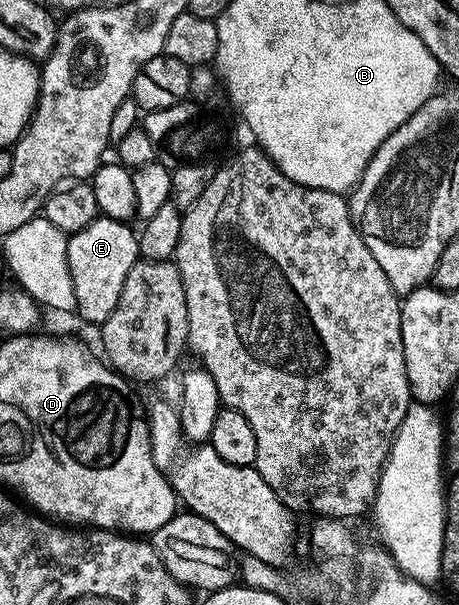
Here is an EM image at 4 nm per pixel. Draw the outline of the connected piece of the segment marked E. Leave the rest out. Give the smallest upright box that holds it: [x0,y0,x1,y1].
[67,216,139,324]

